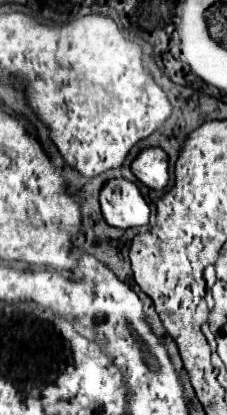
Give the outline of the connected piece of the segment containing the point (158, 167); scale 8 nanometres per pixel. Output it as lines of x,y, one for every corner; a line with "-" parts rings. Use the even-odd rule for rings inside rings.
146,148
132,162
132,174
152,190
164,190
170,182
168,156
160,148

